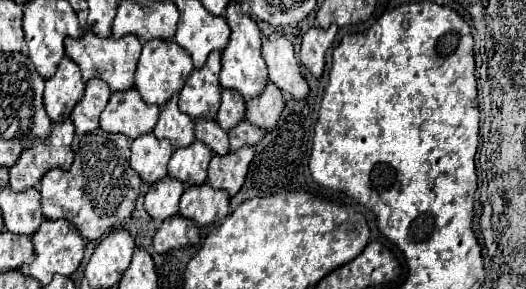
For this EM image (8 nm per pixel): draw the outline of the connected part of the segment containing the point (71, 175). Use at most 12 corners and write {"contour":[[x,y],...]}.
{"contour":[[84,134],[40,180],[46,218],[86,240],[132,214],[140,176],[124,134]]}

